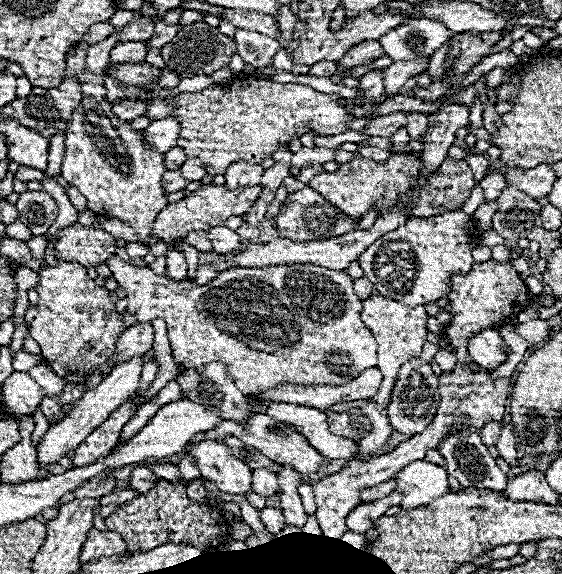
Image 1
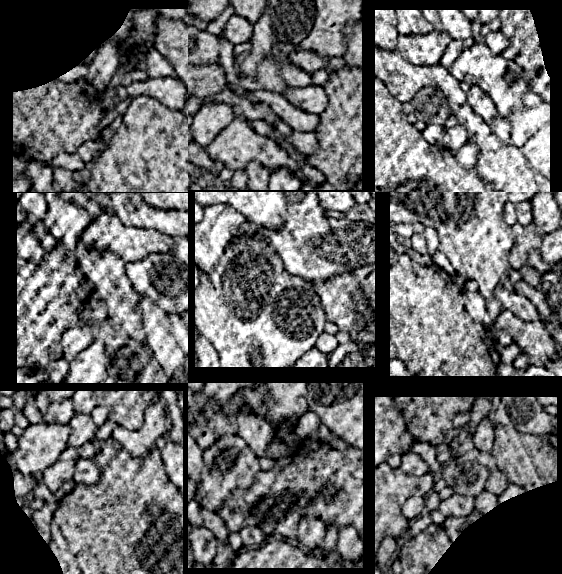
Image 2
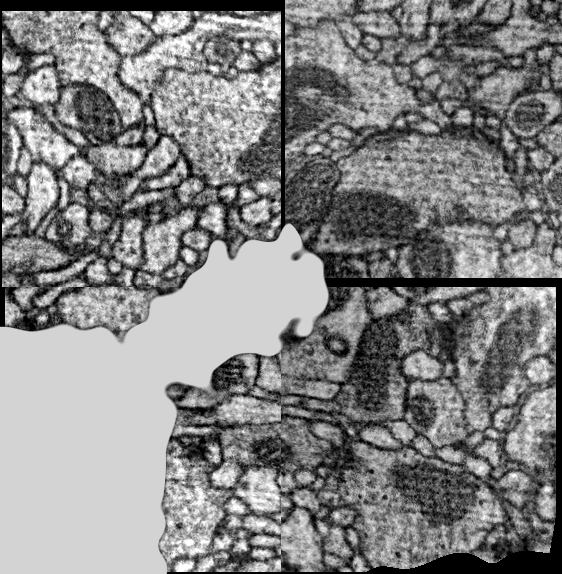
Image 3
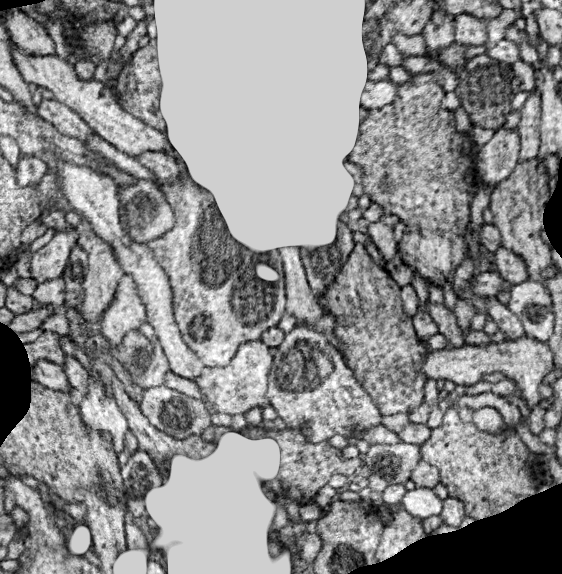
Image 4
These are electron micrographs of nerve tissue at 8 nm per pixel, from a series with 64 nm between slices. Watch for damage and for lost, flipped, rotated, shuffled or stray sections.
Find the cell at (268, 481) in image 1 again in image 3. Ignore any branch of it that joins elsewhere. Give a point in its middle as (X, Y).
(281, 481)

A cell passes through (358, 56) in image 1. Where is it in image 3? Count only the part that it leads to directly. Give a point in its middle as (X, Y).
(382, 25)

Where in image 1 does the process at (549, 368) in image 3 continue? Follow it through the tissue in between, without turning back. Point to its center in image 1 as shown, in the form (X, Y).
(484, 347)

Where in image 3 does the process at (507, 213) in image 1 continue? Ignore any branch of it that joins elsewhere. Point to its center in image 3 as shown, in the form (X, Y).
(561, 192)

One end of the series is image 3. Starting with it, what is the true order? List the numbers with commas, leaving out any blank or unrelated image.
3, 2, 4, 1

